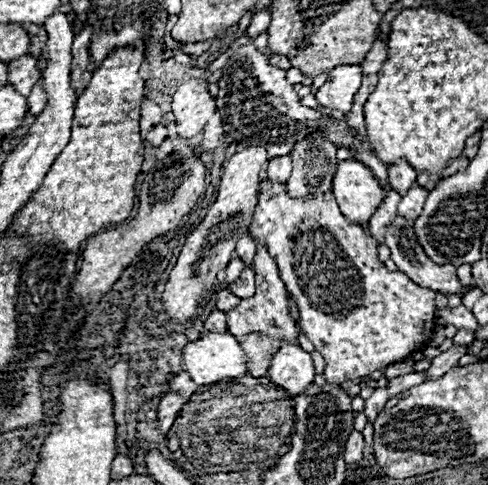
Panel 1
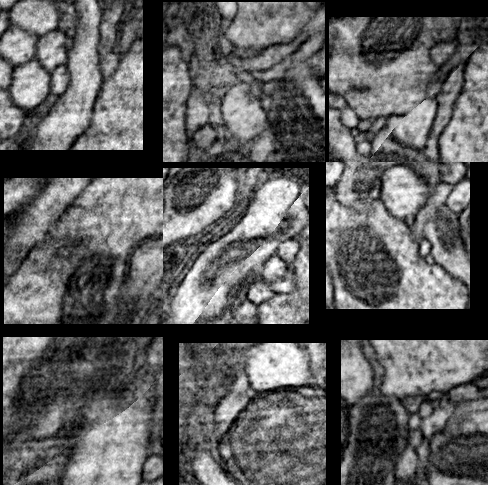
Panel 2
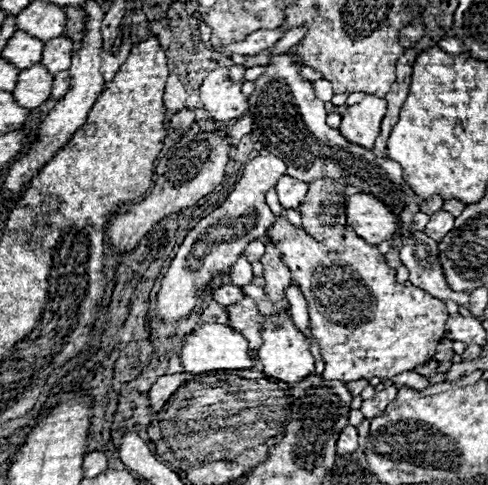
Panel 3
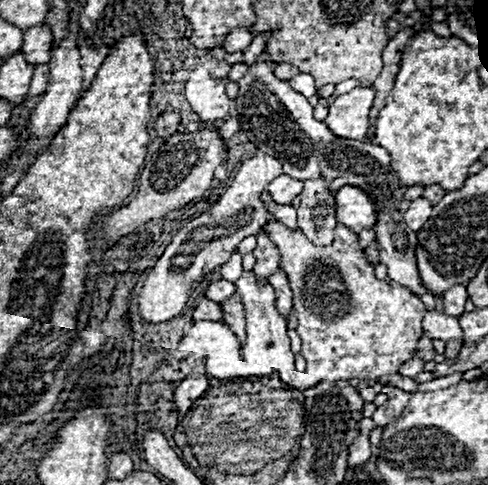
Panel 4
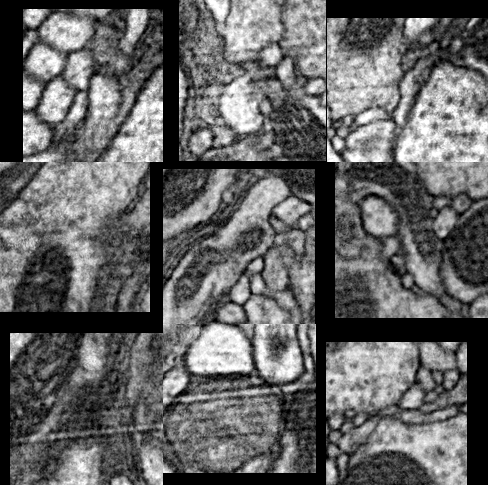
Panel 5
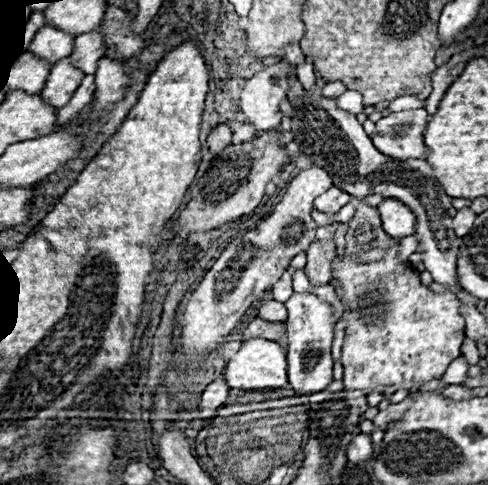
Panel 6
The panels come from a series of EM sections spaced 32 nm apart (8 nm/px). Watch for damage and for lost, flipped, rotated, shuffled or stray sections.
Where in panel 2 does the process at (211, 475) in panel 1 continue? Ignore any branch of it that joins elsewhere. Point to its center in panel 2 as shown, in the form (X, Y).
(280, 450)

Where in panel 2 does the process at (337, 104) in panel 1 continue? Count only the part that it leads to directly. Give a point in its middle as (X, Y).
(412, 128)

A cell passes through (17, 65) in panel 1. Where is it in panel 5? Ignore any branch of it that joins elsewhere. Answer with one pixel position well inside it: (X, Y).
(81, 65)

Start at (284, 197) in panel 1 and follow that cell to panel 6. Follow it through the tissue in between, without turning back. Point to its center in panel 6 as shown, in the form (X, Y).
(396, 334)

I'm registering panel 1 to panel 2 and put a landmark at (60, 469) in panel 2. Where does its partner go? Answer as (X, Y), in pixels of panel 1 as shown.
(32, 474)

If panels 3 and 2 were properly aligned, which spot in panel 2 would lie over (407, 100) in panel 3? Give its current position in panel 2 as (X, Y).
(459, 98)

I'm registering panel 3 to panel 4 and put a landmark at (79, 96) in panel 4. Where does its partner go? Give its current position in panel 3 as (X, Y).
(98, 99)

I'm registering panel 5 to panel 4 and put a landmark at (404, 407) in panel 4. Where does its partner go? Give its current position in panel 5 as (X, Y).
(371, 435)

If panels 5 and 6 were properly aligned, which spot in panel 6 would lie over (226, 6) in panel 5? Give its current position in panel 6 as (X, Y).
(248, 0)

